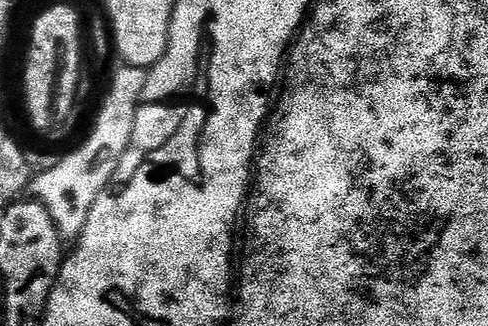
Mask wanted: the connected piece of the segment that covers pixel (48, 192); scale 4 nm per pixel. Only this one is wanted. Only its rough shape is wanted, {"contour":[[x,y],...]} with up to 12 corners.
{"contour":[[119,68],[91,135],[32,177],[60,238],[78,239],[133,136],[148,71]]}

